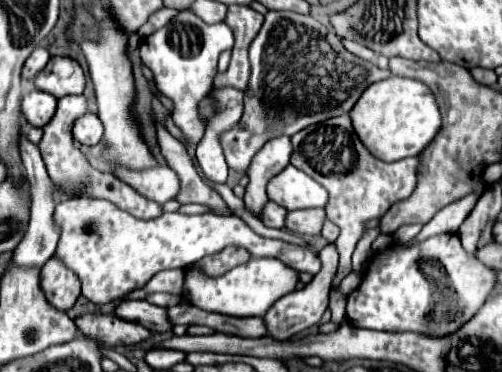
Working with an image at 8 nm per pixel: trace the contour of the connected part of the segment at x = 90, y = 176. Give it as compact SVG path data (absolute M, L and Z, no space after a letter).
M71 95L71 97L61 97L57 103L57 111L53 115L53 119L43 127L43 139L39 141L39 151L41 157L47 165L49 177L53 183L57 183L59 187L81 187L83 195L89 197L97 197L97 199L109 199L111 203L115 203L119 209L129 211L131 215L137 215L139 219L155 219L159 215L163 215L163 207L159 203L153 203L151 199L145 199L145 195L139 195L139 191L135 191L133 187L129 187L127 183L121 183L117 177L109 175L109 173L101 173L97 169L93 169L85 155L81 151L77 151L73 147L73 123L85 115L87 109L87 99L85 95Z

